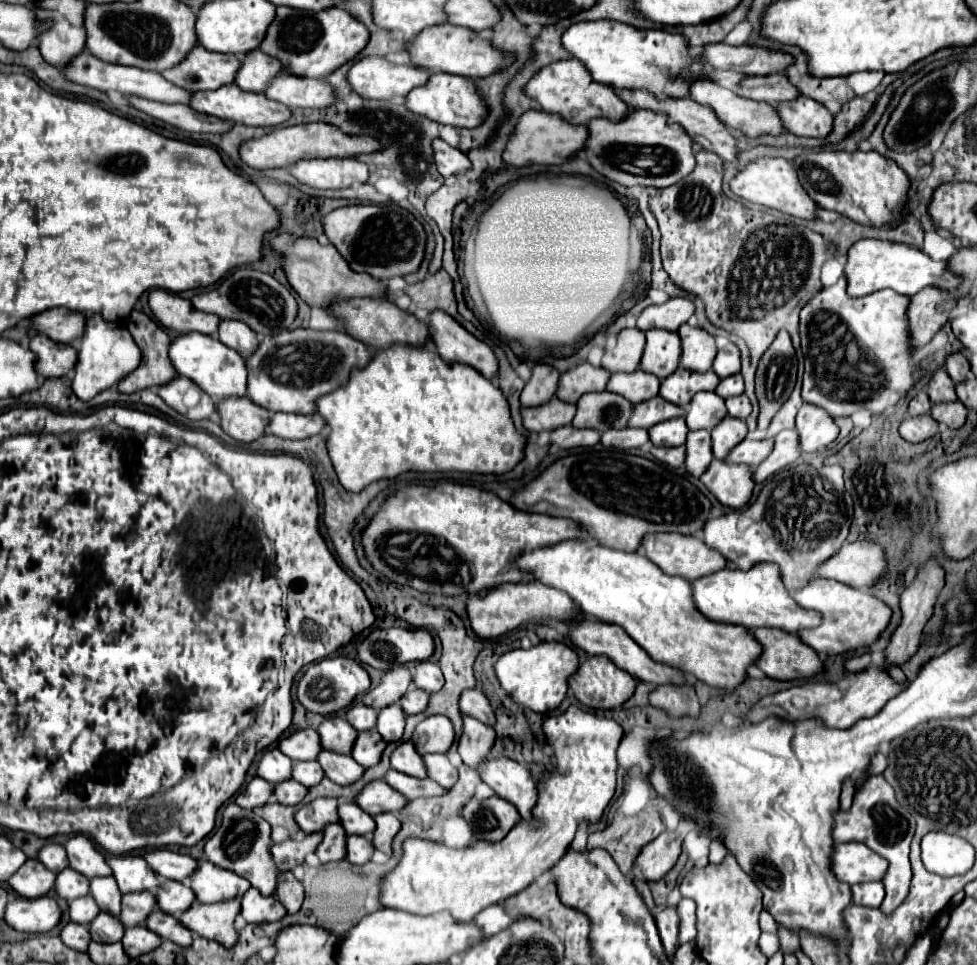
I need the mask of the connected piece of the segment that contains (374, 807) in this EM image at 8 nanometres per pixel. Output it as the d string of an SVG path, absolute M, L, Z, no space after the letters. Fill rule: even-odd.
M373 780L363 786L363 790L355 796L355 804L363 808L367 814L375 816L381 812L399 812L405 806L405 798L389 788L383 780Z

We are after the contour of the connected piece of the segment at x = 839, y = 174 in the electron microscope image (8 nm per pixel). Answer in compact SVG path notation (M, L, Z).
M809 152L793 160L801 186L825 210L835 210L865 226L897 224L897 212L903 210L909 194L907 174L889 158L871 152Z

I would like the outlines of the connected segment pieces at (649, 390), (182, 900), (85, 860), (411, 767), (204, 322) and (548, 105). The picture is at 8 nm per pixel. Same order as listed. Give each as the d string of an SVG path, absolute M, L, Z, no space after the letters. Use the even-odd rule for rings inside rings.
M635 370L631 374L611 374L607 382L609 392L617 392L625 396L629 402L645 402L659 394L659 378L653 374L647 374L643 370Z
M165 878L159 880L159 888L155 892L155 898L157 898L159 910L163 910L171 916L181 914L195 900L189 884L185 884L185 882L177 884L177 880L165 880Z
M69 836L65 842L65 852L69 866L87 878L111 874L109 866L105 864L105 856L85 836Z
M401 742L391 754L391 768L403 772L407 776L425 778L425 764L421 764L421 756L413 748L411 742Z
M151 290L149 292L149 308L155 318L165 326L181 332L201 332L201 334L215 334L217 324L221 322L219 316L195 310L193 304L179 294L171 294L167 290Z
M573 58L557 60L557 62L551 62L549 66L541 68L525 84L523 94L533 98L545 112L559 114L563 120L567 120L571 124L585 124L597 116L619 120L621 116L625 116L625 112L629 112L627 104L615 96L611 86L589 80L589 72L585 72L585 68L581 68L581 64L577 64L577 60L573 60Z

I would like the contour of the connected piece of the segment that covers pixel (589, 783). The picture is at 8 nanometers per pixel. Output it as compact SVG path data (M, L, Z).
M569 706L563 714L547 718L543 722L543 732L557 764L555 770L551 770L537 782L537 802L531 810L531 820L521 820L519 824L515 824L513 830L503 840L497 842L475 840L465 848L447 848L445 844L423 838L403 840L403 852L397 866L379 878L381 904L385 904L387 908L407 910L419 916L449 912L457 922L471 922L487 906L497 904L509 896L515 896L517 892L527 888L541 872L553 868L561 860L561 856L567 854L581 822L597 824L601 820L605 806L615 794L615 772L617 772L615 752L623 736L623 728L613 718L597 716L577 706Z

